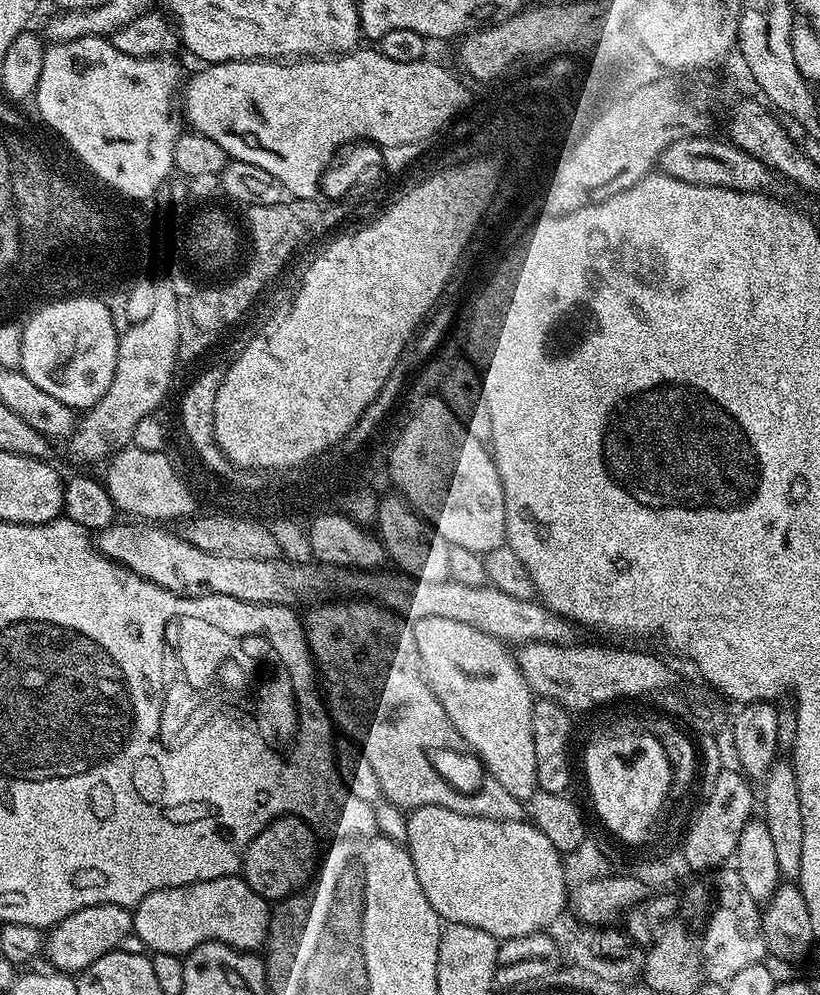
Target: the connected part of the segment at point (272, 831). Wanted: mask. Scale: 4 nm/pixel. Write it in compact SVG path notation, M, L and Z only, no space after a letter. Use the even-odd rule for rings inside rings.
M281 814L274 822L270 822L244 849L242 861L242 879L257 892L263 900L280 902L301 891L313 879L318 867L318 848L316 852L316 836L311 824L295 814Z

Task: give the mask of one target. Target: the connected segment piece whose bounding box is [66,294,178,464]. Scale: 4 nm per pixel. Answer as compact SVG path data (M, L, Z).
M171 294L164 295L159 305L154 306L153 312L142 318L142 322L130 324L119 333L120 345L110 390L106 390L96 405L77 419L76 427L67 437L68 452L74 459L84 464L91 460L104 462L132 444L135 426L145 416L153 415L157 411L155 408L168 396L172 375L178 367L178 361L173 357L175 338L176 305Z

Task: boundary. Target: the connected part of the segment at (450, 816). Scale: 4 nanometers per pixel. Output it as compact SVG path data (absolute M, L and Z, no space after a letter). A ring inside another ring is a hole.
M442 806L414 808L407 813L407 817L408 838L406 847L414 862L414 874L418 874L418 882L422 886L422 894L426 894L426 902L430 902L430 906L434 906L434 910L439 914L441 921L448 924L478 926L478 930L486 930L486 934L490 934L498 942L503 942L510 938L522 938L526 934L551 929L551 924L563 914L564 908L566 912L566 905L570 900L570 883L564 875L562 854L554 846L554 842L550 842L550 838L546 838L546 834L542 834L542 830L538 830L527 819L502 822L481 816L458 814L458 810L446 810Z

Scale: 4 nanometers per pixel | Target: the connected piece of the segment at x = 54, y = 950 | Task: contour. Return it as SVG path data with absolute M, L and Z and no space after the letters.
M99 904L78 910L70 914L56 927L51 929L46 936L46 957L53 969L58 972L79 974L89 968L98 958L107 952L115 952L127 936L133 935L132 912L122 906L113 904Z

